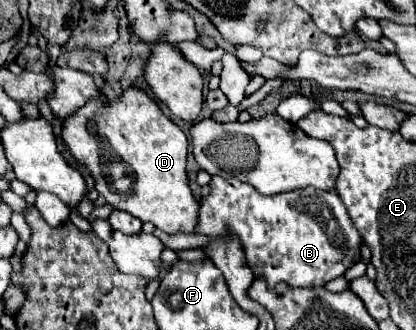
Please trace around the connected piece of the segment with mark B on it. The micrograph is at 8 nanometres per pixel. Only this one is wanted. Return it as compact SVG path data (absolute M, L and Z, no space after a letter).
M211 178L211 194L201 200L201 212L199 212L199 224L197 234L207 234L211 238L229 236L229 232L235 232L235 236L243 244L245 256L249 254L249 268L255 276L263 276L267 284L275 286L277 282L287 282L291 286L323 286L333 278L339 278L345 274L347 268L351 268L355 262L361 260L361 234L357 232L353 220L347 216L347 208L337 192L325 192L317 188L303 188L303 190L291 190L281 192L275 196L263 196L251 184L239 182L235 178Z

